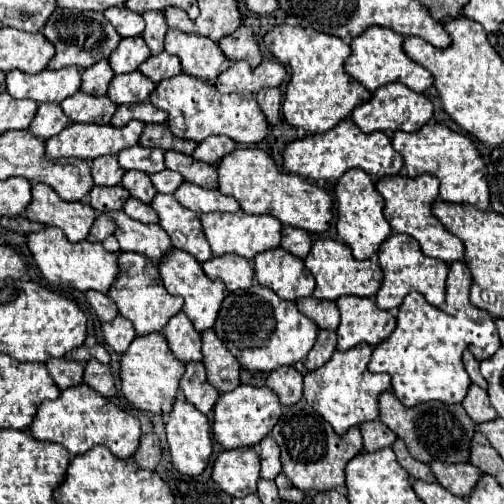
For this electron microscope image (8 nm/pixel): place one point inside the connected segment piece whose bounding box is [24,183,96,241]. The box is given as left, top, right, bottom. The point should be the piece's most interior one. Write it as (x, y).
(75, 219)

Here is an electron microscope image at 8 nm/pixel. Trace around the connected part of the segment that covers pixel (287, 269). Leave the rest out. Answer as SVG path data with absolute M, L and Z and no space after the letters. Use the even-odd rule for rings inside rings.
M282 247L258 253L254 257L254 277L260 285L270 287L280 299L296 301L314 291L314 279L304 261Z

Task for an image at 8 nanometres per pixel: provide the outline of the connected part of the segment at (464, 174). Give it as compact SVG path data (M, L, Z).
M426 123L420 131L404 133L396 131L392 135L392 147L404 157L404 169L408 177L422 173L432 173L440 181L440 199L450 203L468 203L478 209L488 209L488 183L486 165L470 137L456 133L440 123Z

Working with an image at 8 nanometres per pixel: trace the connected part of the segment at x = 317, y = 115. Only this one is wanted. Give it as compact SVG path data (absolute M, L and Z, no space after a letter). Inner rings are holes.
M284 23L274 25L266 31L264 45L282 65L290 69L290 81L286 85L282 103L284 119L290 125L302 127L306 133L324 133L338 121L348 117L354 107L368 101L370 91L366 91L356 79L352 79L342 67L342 63L350 55L350 47L342 39Z

